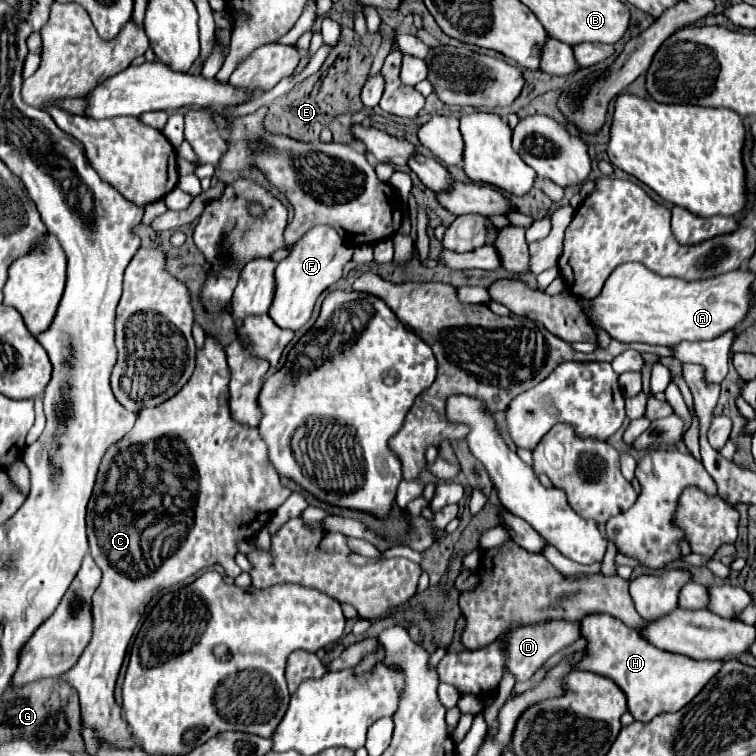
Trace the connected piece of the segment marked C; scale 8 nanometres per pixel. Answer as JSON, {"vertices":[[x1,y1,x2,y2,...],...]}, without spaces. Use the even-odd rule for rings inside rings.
{"vertices":[[207,337,205,347,197,353,197,367,187,385,165,403,141,409,129,435,109,447,101,461,97,483,87,505,89,549,91,557,103,571,103,581,93,595,93,639,81,653,77,665,63,675,63,679,79,693,83,721,81,737,89,755,95,755,103,743,115,749,133,749,135,745,127,723,121,719,121,707,115,705,113,689,145,605,161,589,167,589,215,563,222,565,229,577,237,577,241,573,233,561,237,543,243,539,251,541,267,525,275,509,291,495,291,489,281,485,275,467,269,465,267,447,257,429,239,425,231,419,227,385,229,367,225,349,213,337]]}

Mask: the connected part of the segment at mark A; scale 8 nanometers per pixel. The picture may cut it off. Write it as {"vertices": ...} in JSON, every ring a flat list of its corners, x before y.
{"vertices":[[623,263,621,267,613,271,613,275,609,275,609,279,605,281,605,287,601,289,601,295,597,295,597,299,591,299,591,305,583,309,583,313,593,329,607,331,611,339,617,339,621,343,639,341,649,345,677,345,681,341,715,339,721,333,737,327,747,317,753,305,751,283,753,283,753,275,743,269,737,269,713,279,683,281,675,277,653,275,653,271,649,271,641,263]]}

